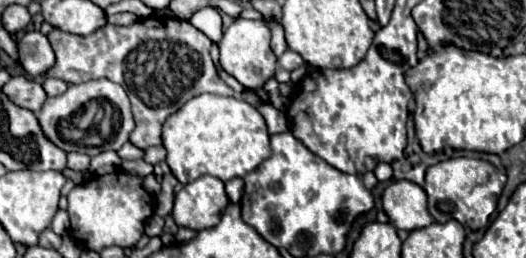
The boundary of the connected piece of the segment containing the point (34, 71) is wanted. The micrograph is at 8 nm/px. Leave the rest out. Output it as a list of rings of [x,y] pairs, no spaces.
[[[33,30],[33,32],[25,32],[19,42],[17,42],[17,48],[19,48],[19,60],[21,60],[21,66],[25,68],[25,72],[31,76],[31,78],[41,78],[45,76],[47,68],[53,66],[55,62],[55,54],[49,46],[49,40],[47,36],[43,36],[41,32]]]

